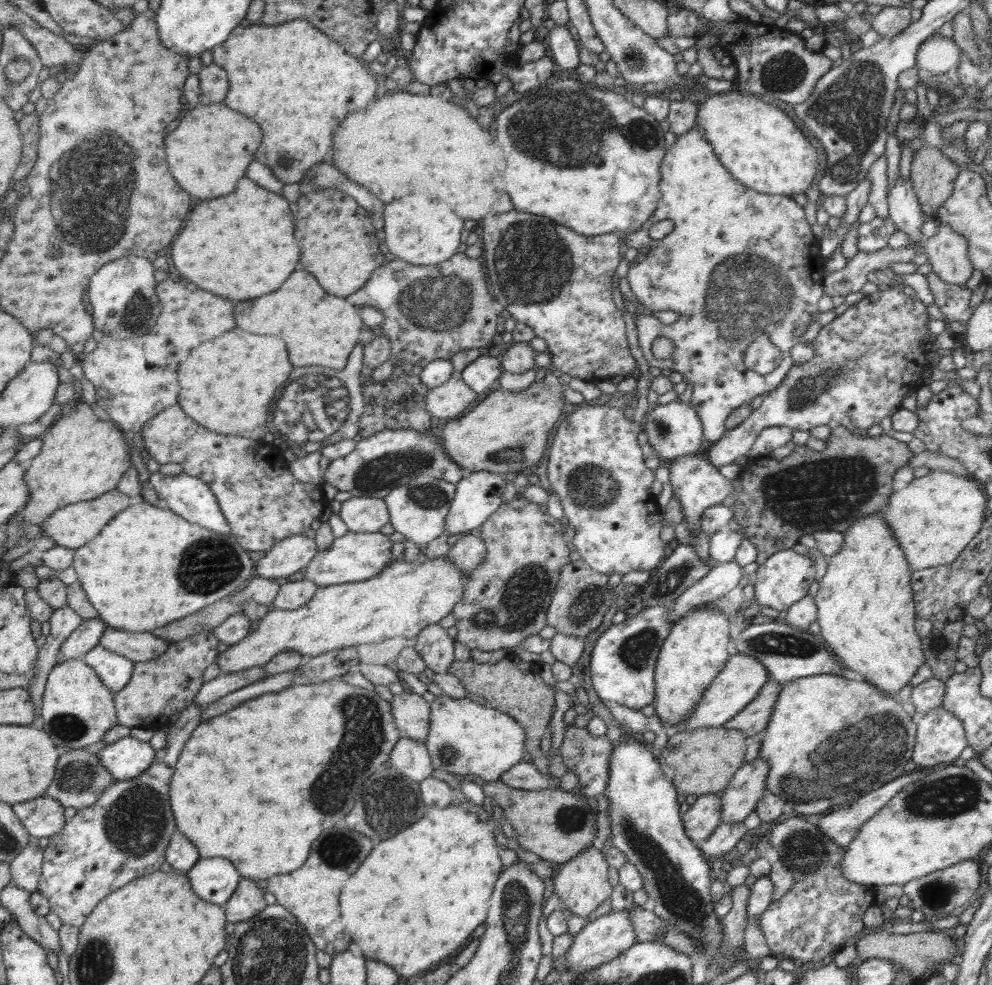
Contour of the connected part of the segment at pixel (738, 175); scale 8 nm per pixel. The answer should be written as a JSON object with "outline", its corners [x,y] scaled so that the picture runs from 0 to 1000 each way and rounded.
{"outline":[[[737,91],[716,95],[711,104],[704,104],[702,127],[709,132],[713,144],[720,150],[728,168],[739,178],[741,183],[754,191],[776,198],[797,199],[811,197],[819,190],[827,164],[825,152],[817,146],[804,127],[777,103],[769,102],[758,95],[748,96]]]}

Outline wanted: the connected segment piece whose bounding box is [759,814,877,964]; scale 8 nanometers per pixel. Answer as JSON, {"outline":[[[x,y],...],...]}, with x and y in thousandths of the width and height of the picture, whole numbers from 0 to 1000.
{"outline":[[[825,826],[825,828],[811,827],[813,832],[810,830],[798,829],[796,831],[791,831],[788,836],[784,836],[778,842],[776,846],[776,857],[778,857],[778,861],[782,861],[784,863],[785,872],[788,873],[788,877],[794,881],[794,885],[798,887],[798,891],[800,891],[800,898],[784,914],[784,916],[778,916],[772,924],[766,930],[765,939],[768,941],[768,945],[770,945],[770,952],[772,958],[774,959],[775,966],[777,969],[781,969],[781,971],[785,973],[796,973],[797,975],[802,976],[804,979],[808,977],[825,977],[831,975],[834,972],[841,972],[844,966],[850,962],[849,958],[853,956],[853,954],[857,954],[857,952],[863,952],[869,944],[871,944],[871,928],[873,924],[880,919],[882,919],[883,910],[884,910],[884,899],[883,898],[870,898],[862,895],[857,895],[857,893],[853,892],[851,888],[849,888],[849,880],[848,875],[849,871],[851,871],[851,865],[853,865],[853,860],[849,860],[849,858],[845,858],[841,852],[837,852],[837,850],[833,850],[833,846],[829,846],[829,842],[823,838],[825,830],[829,828],[829,826]]]}

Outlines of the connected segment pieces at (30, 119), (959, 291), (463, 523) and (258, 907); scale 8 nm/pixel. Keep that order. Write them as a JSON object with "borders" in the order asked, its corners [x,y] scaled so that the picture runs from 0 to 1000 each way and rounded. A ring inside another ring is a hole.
{"borders":[[[[36,114],[26,116],[18,124],[19,134],[23,143],[23,160],[20,173],[16,173],[14,183],[25,182],[38,163],[38,146],[40,141],[40,118]]],[[[942,276],[933,278],[933,281],[936,285],[938,296],[942,297],[942,308],[954,321],[955,327],[964,325],[976,331],[976,325],[983,315],[978,311],[980,295],[972,289],[955,288]]],[[[476,478],[462,491],[459,491],[459,503],[450,522],[450,536],[454,544],[486,534],[486,531],[507,511],[506,502],[510,497],[510,485],[505,480],[494,478]]],[[[242,891],[238,905],[226,920],[229,936],[239,937],[254,932],[268,922],[266,905],[260,902],[257,893]]]]}

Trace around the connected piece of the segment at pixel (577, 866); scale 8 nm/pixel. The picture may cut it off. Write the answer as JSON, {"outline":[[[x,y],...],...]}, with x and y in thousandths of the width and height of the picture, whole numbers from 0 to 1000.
{"outline":[[[600,856],[595,861],[587,863],[583,869],[565,878],[561,889],[553,895],[555,901],[553,906],[563,909],[566,921],[575,929],[587,930],[591,933],[605,918],[616,912],[618,899],[613,894],[613,880],[613,875],[605,864],[604,858]]]}

